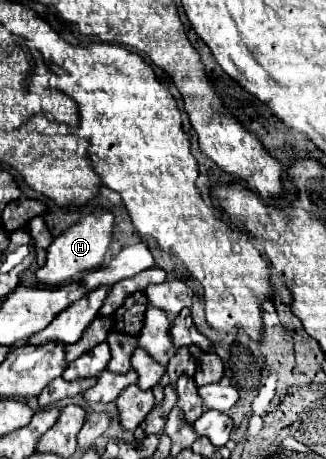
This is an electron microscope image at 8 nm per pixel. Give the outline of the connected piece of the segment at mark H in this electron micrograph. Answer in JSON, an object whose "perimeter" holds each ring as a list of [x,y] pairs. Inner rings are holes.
{"perimeter":[[[101,207],[93,209],[79,223],[71,225],[63,235],[54,238],[53,243],[47,249],[45,267],[37,269],[37,273],[35,273],[37,279],[47,287],[59,287],[59,285],[71,281],[77,273],[99,267],[103,263],[107,247],[109,247],[109,243],[113,239],[113,225],[115,225],[115,217],[113,217],[111,211],[105,211]]]}

